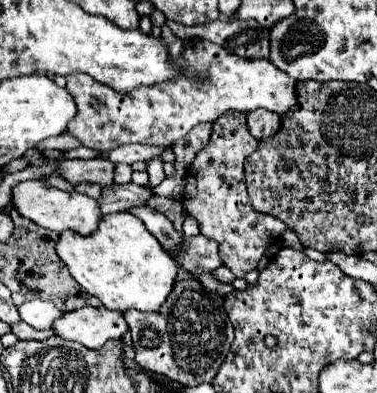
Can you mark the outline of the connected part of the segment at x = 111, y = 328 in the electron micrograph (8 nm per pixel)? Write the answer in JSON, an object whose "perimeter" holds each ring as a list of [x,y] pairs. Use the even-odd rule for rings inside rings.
{"perimeter":[[[84,306],[74,312],[64,312],[52,324],[52,332],[54,336],[74,340],[90,350],[96,350],[108,340],[122,338],[124,332],[128,332],[128,324],[116,310],[106,310],[104,306]]]}

